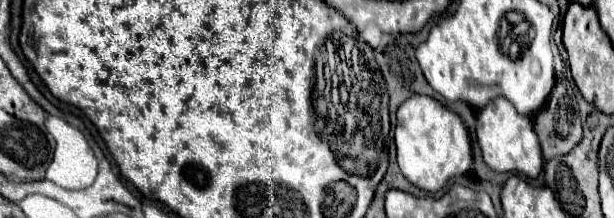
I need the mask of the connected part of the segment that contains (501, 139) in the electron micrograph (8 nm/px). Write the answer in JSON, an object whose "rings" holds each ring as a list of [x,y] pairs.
{"rings":[[[504,96],[492,100],[482,110],[478,110],[476,134],[478,134],[482,158],[488,164],[488,168],[496,172],[522,172],[530,178],[536,178],[540,174],[544,166],[544,158],[540,152],[538,136],[532,128],[532,120],[530,116],[522,116],[518,110],[514,110],[514,104]]]}

